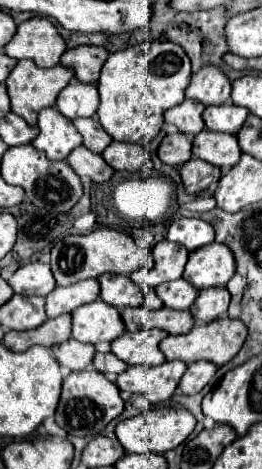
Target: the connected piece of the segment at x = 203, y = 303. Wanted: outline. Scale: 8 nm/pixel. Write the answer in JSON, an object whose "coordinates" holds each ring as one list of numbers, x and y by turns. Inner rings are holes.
{"coordinates":[[225,287,203,289,203,291,199,291,199,295,193,301,189,311,197,323,209,323,227,311,229,299,231,299,231,295]]}

